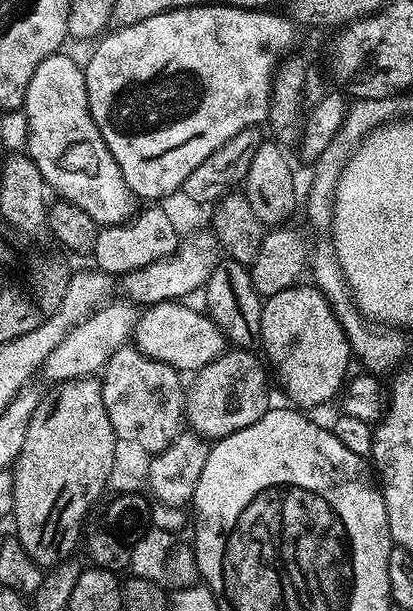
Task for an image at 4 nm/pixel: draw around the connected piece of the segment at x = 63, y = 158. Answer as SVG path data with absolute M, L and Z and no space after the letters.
M56 53L45 57L45 61L37 65L37 73L33 73L33 81L29 81L29 93L22 105L28 119L26 154L37 165L48 188L54 194L56 191L59 194L56 196L62 200L85 209L85 213L93 217L96 225L108 227L114 223L124 223L133 214L131 190L127 188L125 177L121 177L121 169L113 153L109 153L109 145L105 145L105 137L101 137L91 116L87 100L87 82L83 76L84 68L80 64L78 67L69 56L63 54Z

